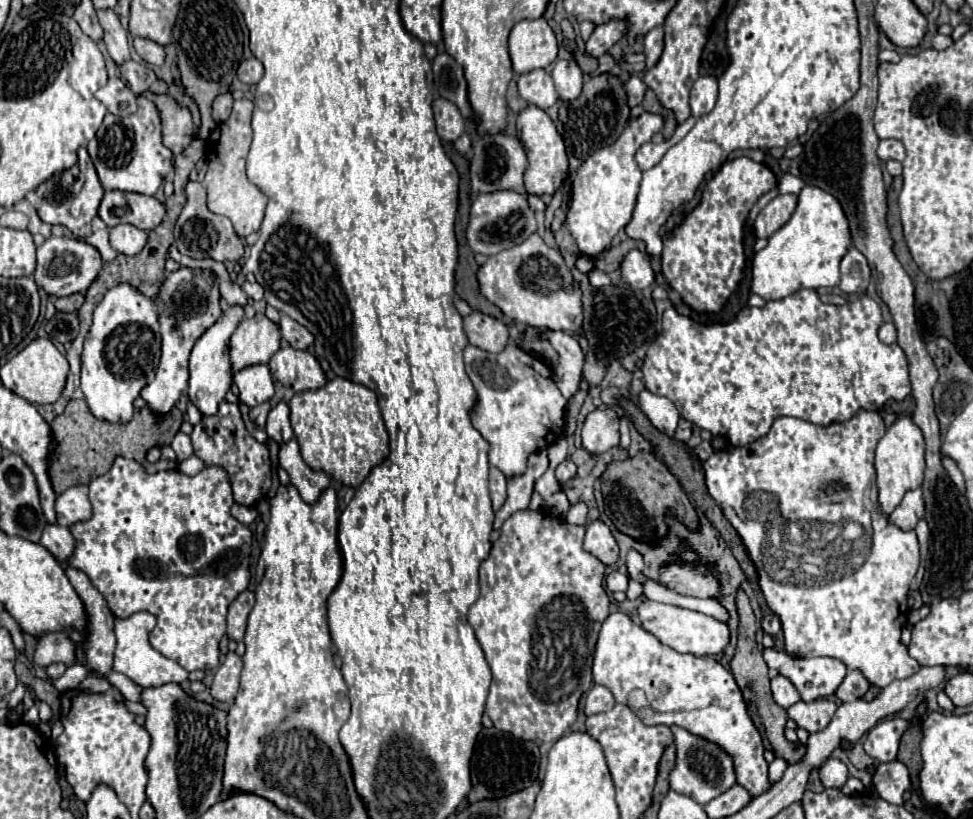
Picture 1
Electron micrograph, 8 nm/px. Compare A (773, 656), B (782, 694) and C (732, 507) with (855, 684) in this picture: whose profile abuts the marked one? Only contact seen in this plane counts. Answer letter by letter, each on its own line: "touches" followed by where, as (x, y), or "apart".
A: touches (839, 683)
B: apart
C: touches (862, 673)

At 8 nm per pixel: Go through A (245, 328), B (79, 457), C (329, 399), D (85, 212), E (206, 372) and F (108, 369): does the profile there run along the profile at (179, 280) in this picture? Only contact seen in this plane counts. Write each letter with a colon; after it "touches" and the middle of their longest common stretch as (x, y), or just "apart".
A: apart
B: touches (158, 413)
C: apart
D: apart
E: touches (192, 348)
F: touches (158, 325)

